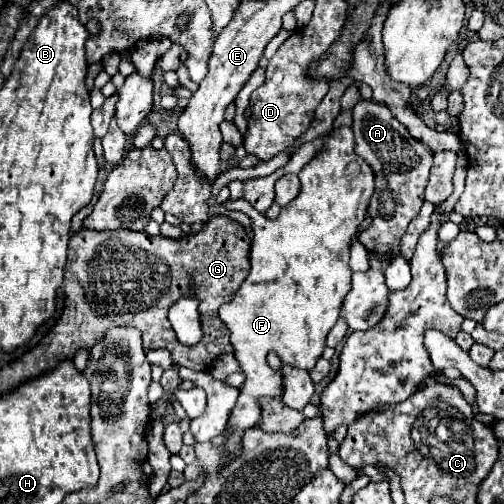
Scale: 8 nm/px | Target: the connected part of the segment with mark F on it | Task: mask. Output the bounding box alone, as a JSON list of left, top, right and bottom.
[220,129,374,457]

